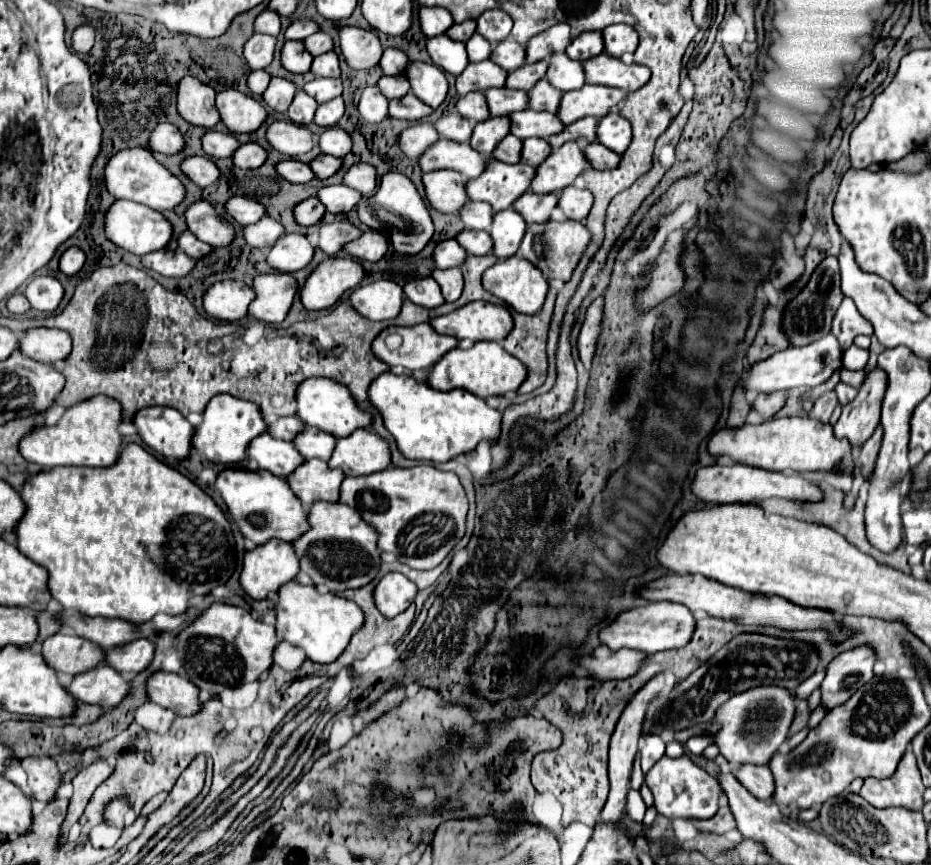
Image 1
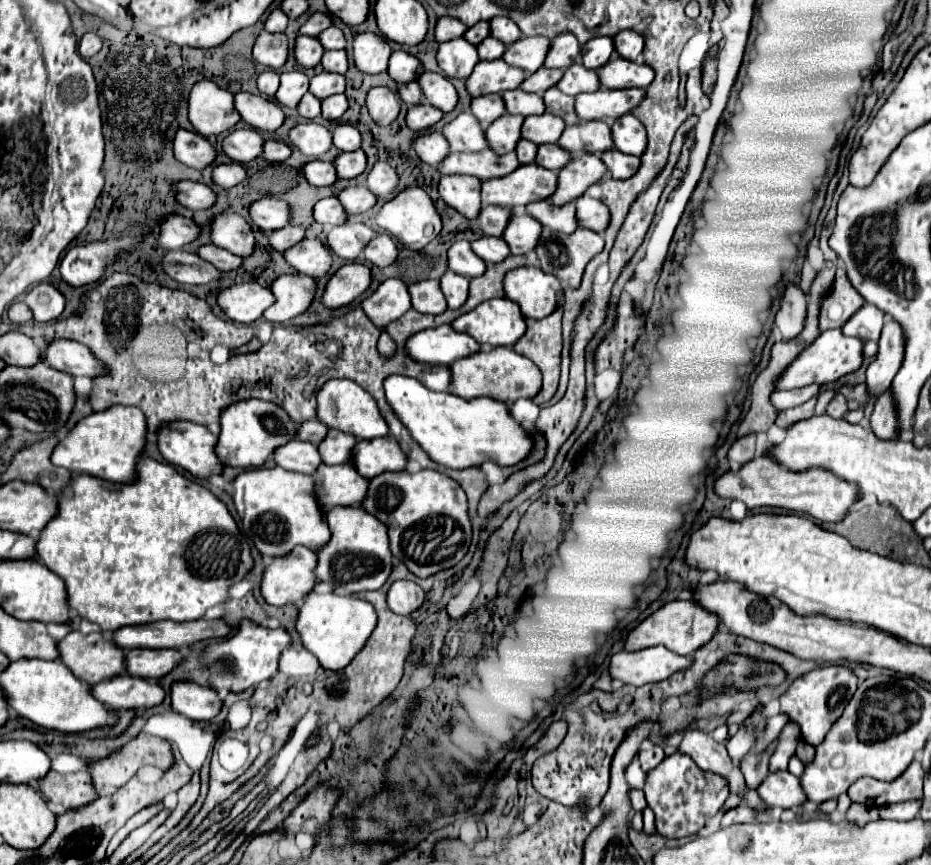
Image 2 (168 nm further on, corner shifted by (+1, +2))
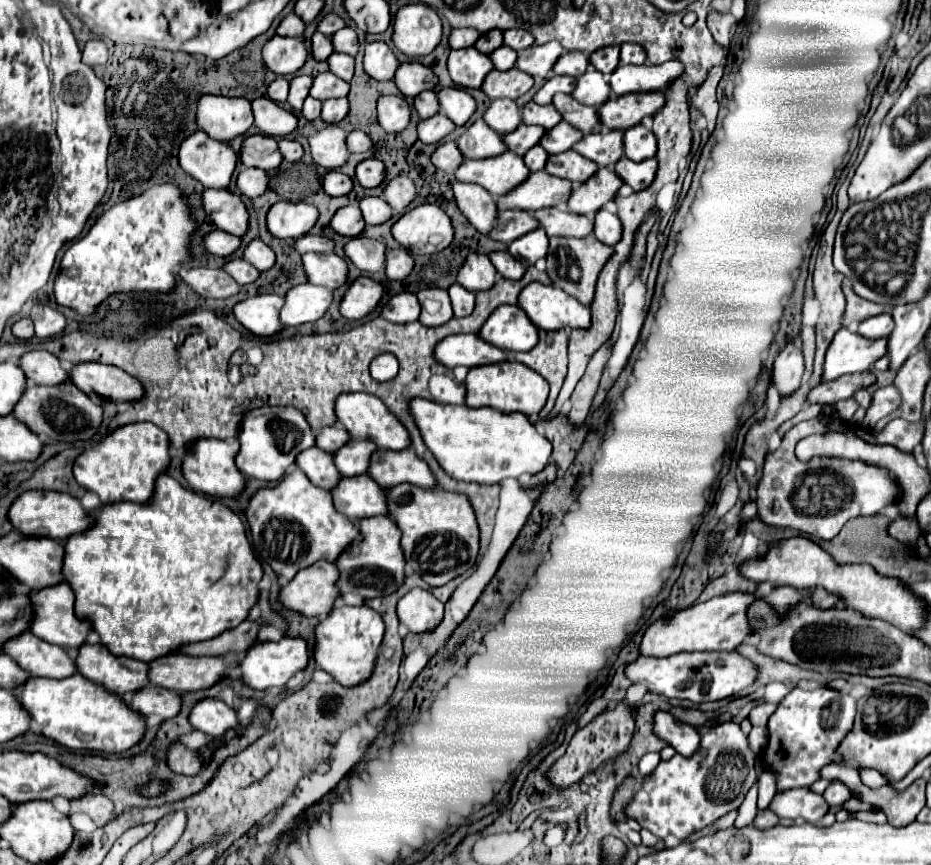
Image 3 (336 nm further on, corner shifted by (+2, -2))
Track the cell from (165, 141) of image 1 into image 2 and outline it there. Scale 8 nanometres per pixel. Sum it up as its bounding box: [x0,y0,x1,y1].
[174,130,216,170]

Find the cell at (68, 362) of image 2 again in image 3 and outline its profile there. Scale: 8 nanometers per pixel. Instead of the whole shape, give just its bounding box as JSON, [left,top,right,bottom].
[69,362,143,400]

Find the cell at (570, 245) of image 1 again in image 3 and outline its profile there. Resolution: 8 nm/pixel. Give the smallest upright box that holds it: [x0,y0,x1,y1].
[547,236,613,306]

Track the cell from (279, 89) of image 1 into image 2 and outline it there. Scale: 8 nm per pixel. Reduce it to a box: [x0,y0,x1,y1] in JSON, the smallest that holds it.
[276,72,308,108]

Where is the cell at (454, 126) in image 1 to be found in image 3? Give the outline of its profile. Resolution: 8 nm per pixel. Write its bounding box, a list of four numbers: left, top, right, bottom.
[457,120,505,158]

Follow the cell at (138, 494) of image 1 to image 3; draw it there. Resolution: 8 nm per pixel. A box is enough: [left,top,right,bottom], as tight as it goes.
[63,474,263,660]

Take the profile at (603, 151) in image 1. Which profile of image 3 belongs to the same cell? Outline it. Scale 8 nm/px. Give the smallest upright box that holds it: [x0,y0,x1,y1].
[615,158,657,192]

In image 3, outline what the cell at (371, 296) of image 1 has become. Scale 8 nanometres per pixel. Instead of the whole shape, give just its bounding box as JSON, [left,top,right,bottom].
[379,292,419,324]

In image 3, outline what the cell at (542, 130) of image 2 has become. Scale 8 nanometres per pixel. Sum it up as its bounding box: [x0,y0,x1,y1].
[541,120,581,154]

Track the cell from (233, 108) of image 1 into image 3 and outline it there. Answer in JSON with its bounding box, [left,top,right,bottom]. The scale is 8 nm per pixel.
[251,96,297,136]

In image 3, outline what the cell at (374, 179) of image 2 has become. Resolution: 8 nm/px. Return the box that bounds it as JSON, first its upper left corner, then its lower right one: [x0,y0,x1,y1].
[381,176,415,214]

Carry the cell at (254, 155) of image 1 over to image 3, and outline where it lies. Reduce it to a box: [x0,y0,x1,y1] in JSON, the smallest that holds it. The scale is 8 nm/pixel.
[279,140,303,162]

